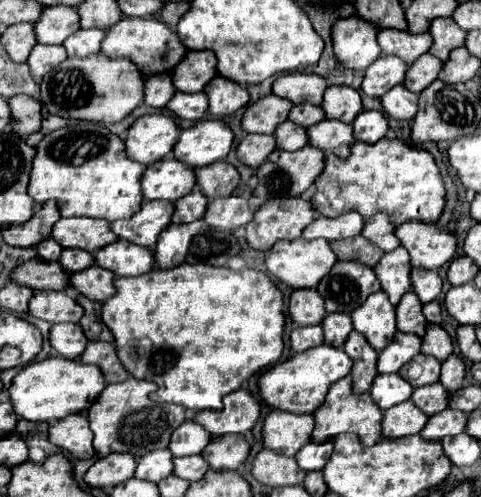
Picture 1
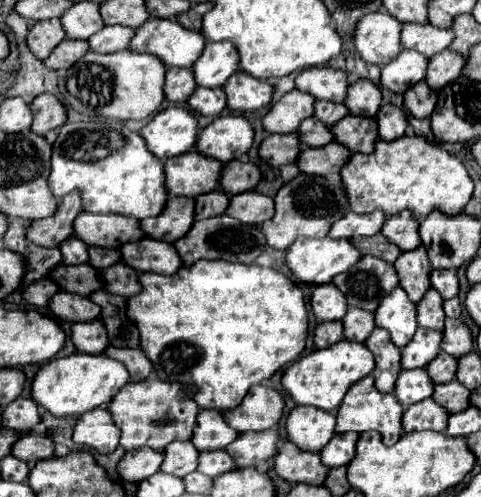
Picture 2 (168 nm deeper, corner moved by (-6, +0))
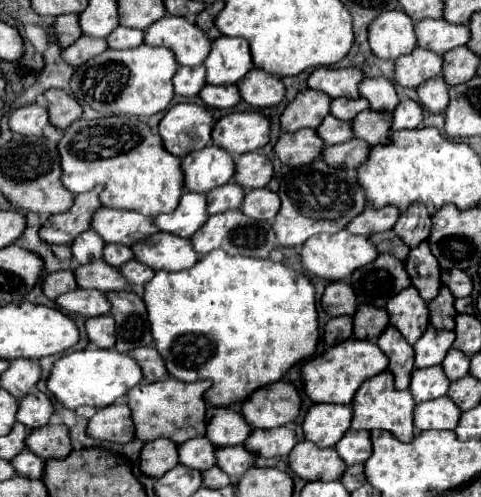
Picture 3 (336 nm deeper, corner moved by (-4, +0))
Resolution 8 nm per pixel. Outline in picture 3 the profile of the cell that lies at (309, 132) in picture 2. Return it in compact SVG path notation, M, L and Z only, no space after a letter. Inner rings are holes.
M325 116L325 120L317 128L317 134L321 134L325 144L341 144L353 138L351 122L337 120L335 116Z

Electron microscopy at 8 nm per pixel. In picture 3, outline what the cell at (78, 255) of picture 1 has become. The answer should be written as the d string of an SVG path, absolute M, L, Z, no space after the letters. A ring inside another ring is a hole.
M105 244L103 248L103 260L109 264L109 266L119 266L119 264L125 264L125 260L131 260L133 258L133 252L129 246L123 246L123 244Z

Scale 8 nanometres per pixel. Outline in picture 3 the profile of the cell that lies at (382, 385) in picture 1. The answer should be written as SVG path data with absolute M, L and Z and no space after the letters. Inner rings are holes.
M441 366L437 368L415 368L413 376L411 376L411 384L409 384L409 392L413 396L413 400L425 402L425 400L435 400L447 394L449 390L449 380L443 372Z

